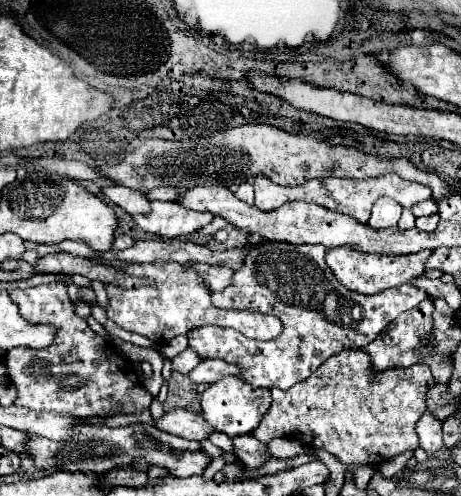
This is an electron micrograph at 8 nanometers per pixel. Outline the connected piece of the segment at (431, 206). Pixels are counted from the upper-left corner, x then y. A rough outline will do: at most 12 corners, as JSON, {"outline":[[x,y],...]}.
{"outline":[[424,200],[412,208],[416,216],[430,216],[438,212],[436,202]]}

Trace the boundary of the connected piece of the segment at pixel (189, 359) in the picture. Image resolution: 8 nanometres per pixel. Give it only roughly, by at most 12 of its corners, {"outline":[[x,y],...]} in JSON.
{"outline":[[186,348],[174,356],[172,370],[188,374],[200,362],[194,350]]}

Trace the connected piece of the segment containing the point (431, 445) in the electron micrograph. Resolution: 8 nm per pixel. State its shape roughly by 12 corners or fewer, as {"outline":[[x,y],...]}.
{"outline":[[432,414],[416,424],[420,448],[434,456],[444,446],[442,422]]}

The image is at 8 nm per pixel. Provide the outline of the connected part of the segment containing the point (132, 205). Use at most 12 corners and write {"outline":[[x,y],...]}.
{"outline":[[106,186],[102,194],[128,214],[150,210],[142,192]]}

